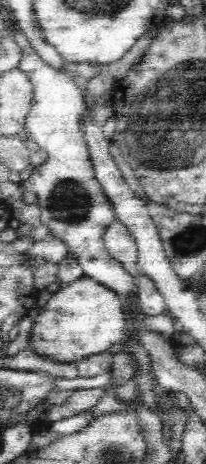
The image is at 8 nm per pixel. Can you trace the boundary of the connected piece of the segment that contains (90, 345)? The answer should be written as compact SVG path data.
M75 254L58 263L57 286L52 297L38 308L39 314L30 330L30 347L42 359L54 362L74 362L108 351L114 344L122 343L128 328L125 301L116 292L83 276Z

